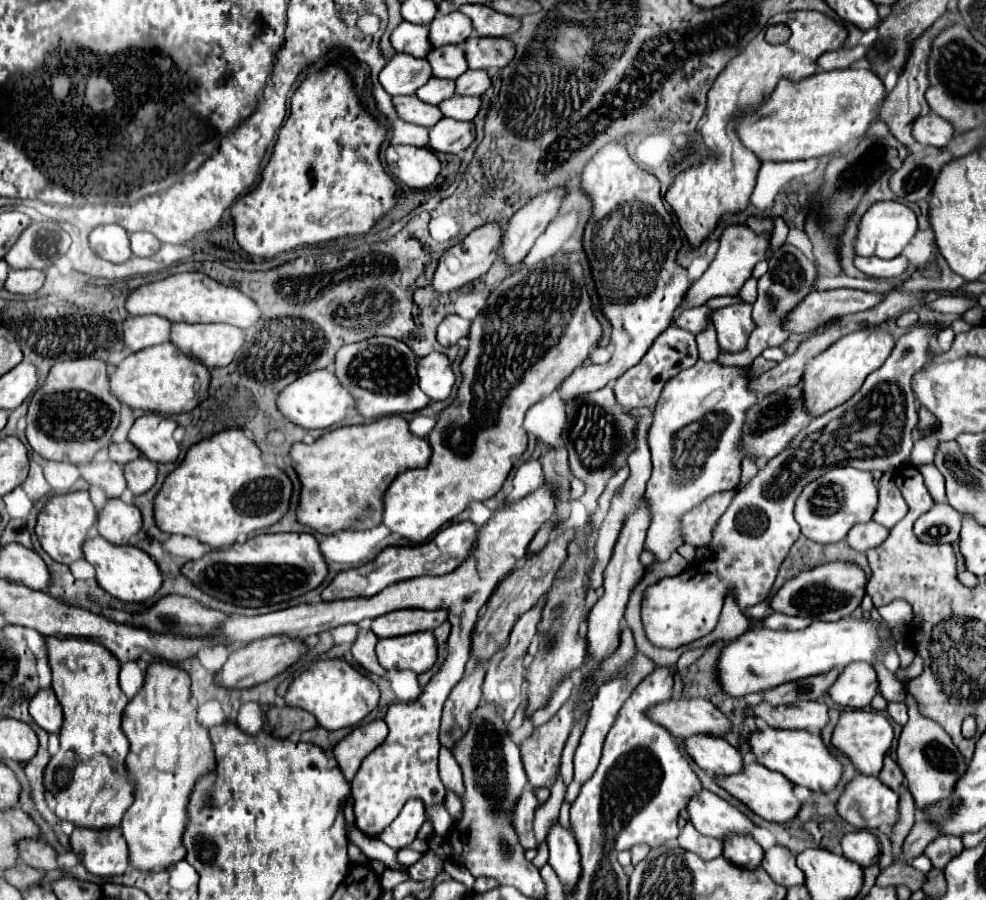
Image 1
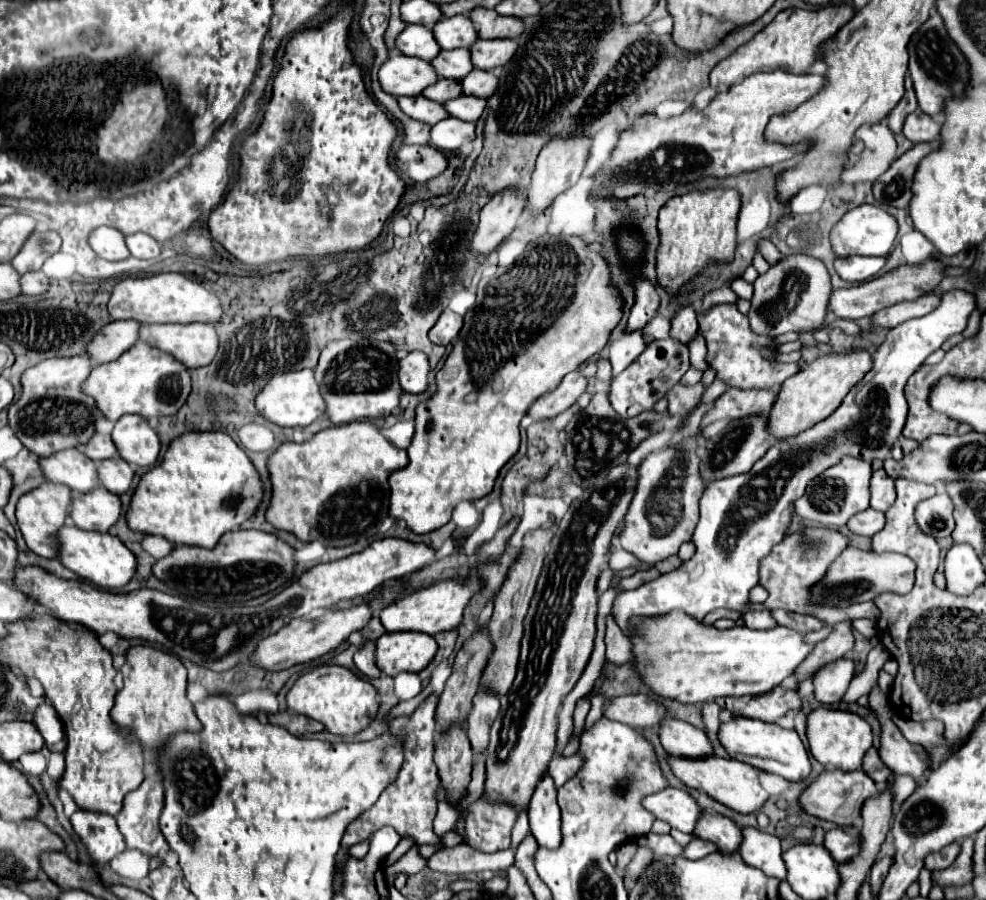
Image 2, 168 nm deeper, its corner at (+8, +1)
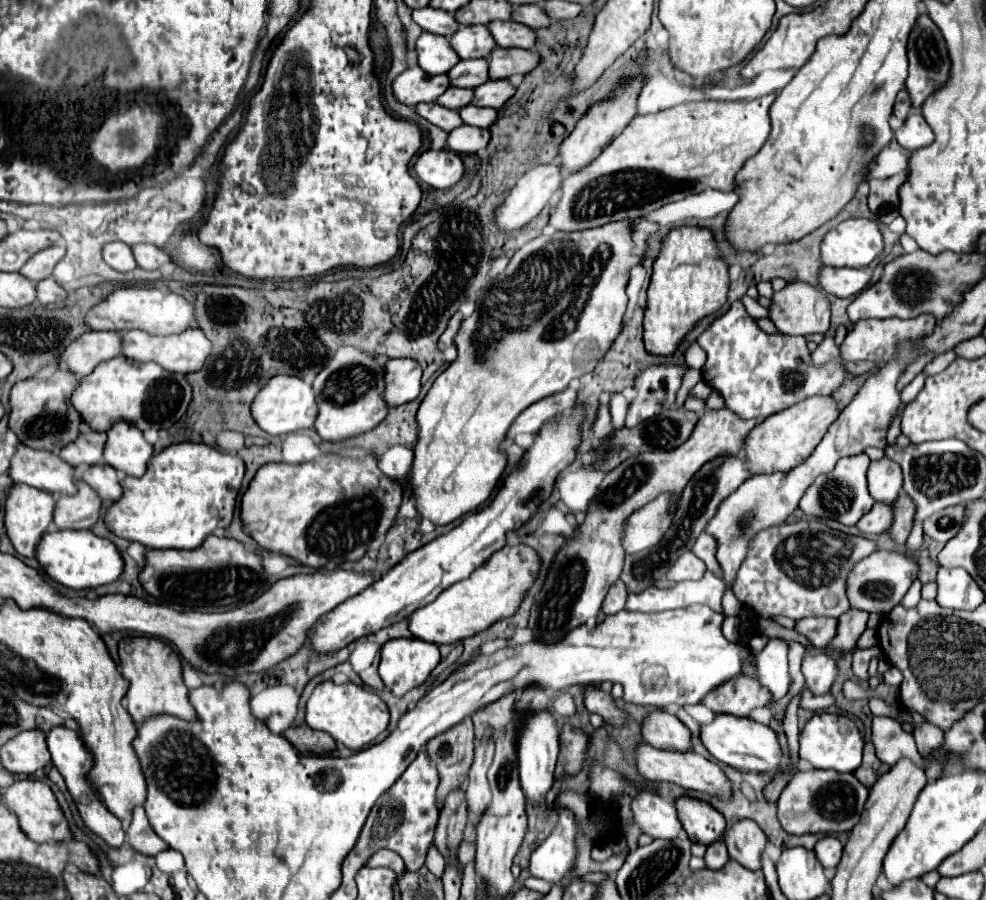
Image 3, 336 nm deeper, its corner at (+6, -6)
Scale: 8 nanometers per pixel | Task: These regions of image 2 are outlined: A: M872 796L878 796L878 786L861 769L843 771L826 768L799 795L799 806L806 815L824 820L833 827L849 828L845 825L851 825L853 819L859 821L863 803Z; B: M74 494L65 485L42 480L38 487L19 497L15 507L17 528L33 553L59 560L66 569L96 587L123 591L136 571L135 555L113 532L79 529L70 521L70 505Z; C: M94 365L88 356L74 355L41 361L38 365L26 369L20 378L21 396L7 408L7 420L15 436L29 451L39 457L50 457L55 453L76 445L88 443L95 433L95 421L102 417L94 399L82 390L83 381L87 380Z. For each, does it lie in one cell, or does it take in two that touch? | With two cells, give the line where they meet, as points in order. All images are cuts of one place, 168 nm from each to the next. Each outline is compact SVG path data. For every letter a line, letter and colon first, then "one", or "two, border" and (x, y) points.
A: one
B: two, border (69, 522), (61, 527), (56, 534), (56, 558)
C: one

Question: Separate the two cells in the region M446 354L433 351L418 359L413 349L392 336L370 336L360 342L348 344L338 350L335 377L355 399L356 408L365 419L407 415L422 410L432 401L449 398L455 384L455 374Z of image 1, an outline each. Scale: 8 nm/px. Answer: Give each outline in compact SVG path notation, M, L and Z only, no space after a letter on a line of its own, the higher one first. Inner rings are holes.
M370 336L338 350L333 369L340 385L355 399L359 414L369 421L417 412L432 402L420 388L418 361L405 342L392 336Z
M438 351L419 359L417 377L420 388L431 401L444 401L449 398L456 381L451 364L446 354Z

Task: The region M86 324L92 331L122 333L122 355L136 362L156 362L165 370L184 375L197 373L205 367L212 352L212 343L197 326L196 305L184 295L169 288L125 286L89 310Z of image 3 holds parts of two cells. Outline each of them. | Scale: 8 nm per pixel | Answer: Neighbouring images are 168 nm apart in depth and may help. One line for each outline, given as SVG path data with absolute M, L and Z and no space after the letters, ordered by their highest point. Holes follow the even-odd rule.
M125 286L117 288L113 294L89 310L86 324L92 331L114 331L119 333L128 330L144 330L149 334L166 336L180 334L193 326L197 326L196 305L186 300L184 295L175 294L169 288L141 288L141 286Z
M189 328L180 334L166 336L153 335L144 330L134 329L122 333L122 339L122 355L136 362L156 362L165 370L184 375L201 371L212 352L212 343L199 328Z

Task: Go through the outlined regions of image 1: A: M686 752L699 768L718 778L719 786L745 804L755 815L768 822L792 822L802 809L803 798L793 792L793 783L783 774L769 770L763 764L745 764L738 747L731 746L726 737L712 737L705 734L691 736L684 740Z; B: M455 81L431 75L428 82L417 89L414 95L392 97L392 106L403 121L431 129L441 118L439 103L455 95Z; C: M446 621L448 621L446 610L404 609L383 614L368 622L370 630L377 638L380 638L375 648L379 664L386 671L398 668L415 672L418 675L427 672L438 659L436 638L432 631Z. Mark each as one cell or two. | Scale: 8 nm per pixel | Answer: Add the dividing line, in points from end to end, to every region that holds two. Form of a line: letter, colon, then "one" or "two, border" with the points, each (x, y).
A: two, border (746, 764), (739, 773), (718, 778)
B: two, border (413, 95), (416, 95), (422, 101), (437, 106)
C: two, border (431, 631), (414, 631), (404, 635), (380, 639)

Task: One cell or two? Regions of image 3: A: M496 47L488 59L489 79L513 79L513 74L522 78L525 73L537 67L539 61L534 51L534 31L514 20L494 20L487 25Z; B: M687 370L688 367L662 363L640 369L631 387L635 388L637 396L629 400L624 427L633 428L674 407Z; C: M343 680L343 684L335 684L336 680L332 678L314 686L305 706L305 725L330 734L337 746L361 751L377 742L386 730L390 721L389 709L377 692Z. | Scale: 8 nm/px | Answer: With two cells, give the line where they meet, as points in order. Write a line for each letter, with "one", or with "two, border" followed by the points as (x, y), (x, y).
A: two, border (496, 47), (515, 47), (533, 49)
B: one
C: one

